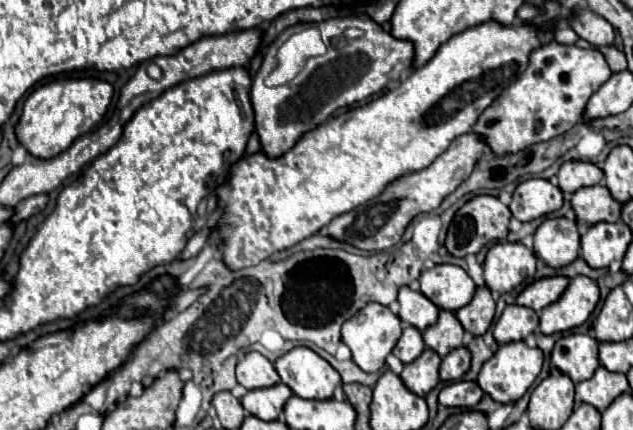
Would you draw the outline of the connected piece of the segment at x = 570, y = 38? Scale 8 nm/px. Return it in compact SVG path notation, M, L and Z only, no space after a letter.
M561 26L555 30L555 40L559 44L575 44L579 40L579 36L569 26Z

